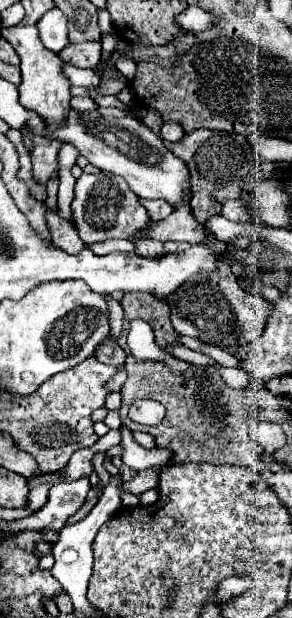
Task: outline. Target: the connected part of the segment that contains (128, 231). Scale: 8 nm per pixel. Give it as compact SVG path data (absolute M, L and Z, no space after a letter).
M84 173L78 181L76 181L76 193L74 193L74 201L72 201L72 217L74 217L74 225L78 227L80 239L88 245L94 241L104 241L104 239L128 239L134 241L136 245L136 253L146 255L146 257L158 257L158 253L164 253L164 247L160 241L150 239L150 237L138 237L132 239L136 235L140 235L140 231L148 229L150 217L146 207L142 207L140 199L130 193L130 187L126 185L124 177L118 177L114 173Z

